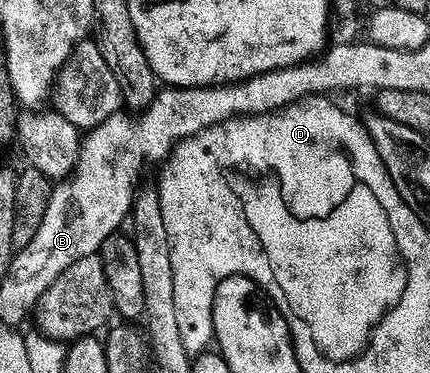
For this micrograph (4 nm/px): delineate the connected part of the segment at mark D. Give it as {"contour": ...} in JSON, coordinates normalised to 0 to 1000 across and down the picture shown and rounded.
{"contour":[[[756,257],[719,260],[658,295],[570,314],[570,359],[579,359],[579,381],[588,381],[588,391],[579,391],[579,402],[588,402],[588,456],[621,461],[626,450],[640,450],[653,466],[672,461],[681,477],[677,493],[686,552],[784,552],[807,531],[816,493],[830,488],[830,477],[812,477],[812,445],[821,445],[821,402],[830,402],[830,346],[842,330],[816,308],[800,306],[765,268]]]}

